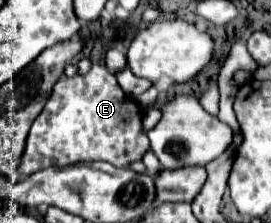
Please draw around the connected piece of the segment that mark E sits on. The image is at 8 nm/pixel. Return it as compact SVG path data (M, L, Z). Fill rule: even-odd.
M94 63L86 75L60 79L28 133L16 181L46 167L66 167L80 161L110 161L116 167L142 161L150 149L142 117L144 109L120 89L116 77L100 63Z

